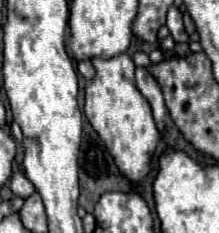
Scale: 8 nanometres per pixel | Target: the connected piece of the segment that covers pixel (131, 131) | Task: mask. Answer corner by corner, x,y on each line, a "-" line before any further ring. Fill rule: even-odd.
122,53
112,59
94,57
92,65
96,69
96,77
86,87
84,113
92,129
104,141
120,173
126,179
130,179
132,185
140,185
152,169
152,157
154,157
160,133
156,129
148,101
142,97
142,93
134,85
134,69
136,69
134,61
126,53

